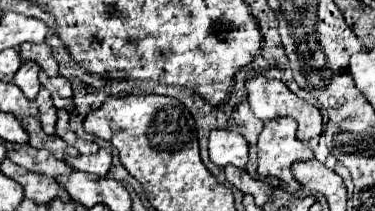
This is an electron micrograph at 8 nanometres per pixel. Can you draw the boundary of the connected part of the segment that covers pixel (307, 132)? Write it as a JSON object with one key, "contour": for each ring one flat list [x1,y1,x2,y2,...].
{"contour":[[256,77,256,79,248,79,246,81,246,91,248,91,248,103,250,109,254,111,254,115,262,121,272,121,278,117,292,117,298,123,298,139,308,143,310,139,318,137,322,131,322,115,320,109,310,105,308,101,300,99,298,95,294,95,282,81,278,79,268,79,268,77]]}

